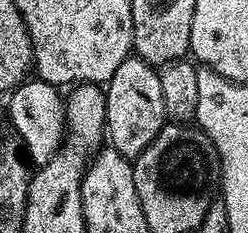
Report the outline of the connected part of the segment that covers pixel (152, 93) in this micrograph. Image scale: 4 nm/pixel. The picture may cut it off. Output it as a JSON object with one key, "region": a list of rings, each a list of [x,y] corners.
{"region":[[[131,56],[116,68],[116,76],[105,83],[106,95],[106,132],[109,145],[120,156],[136,159],[147,148],[159,141],[162,127],[167,125],[164,92],[160,92],[160,76],[158,70],[149,66],[143,58]]]}

